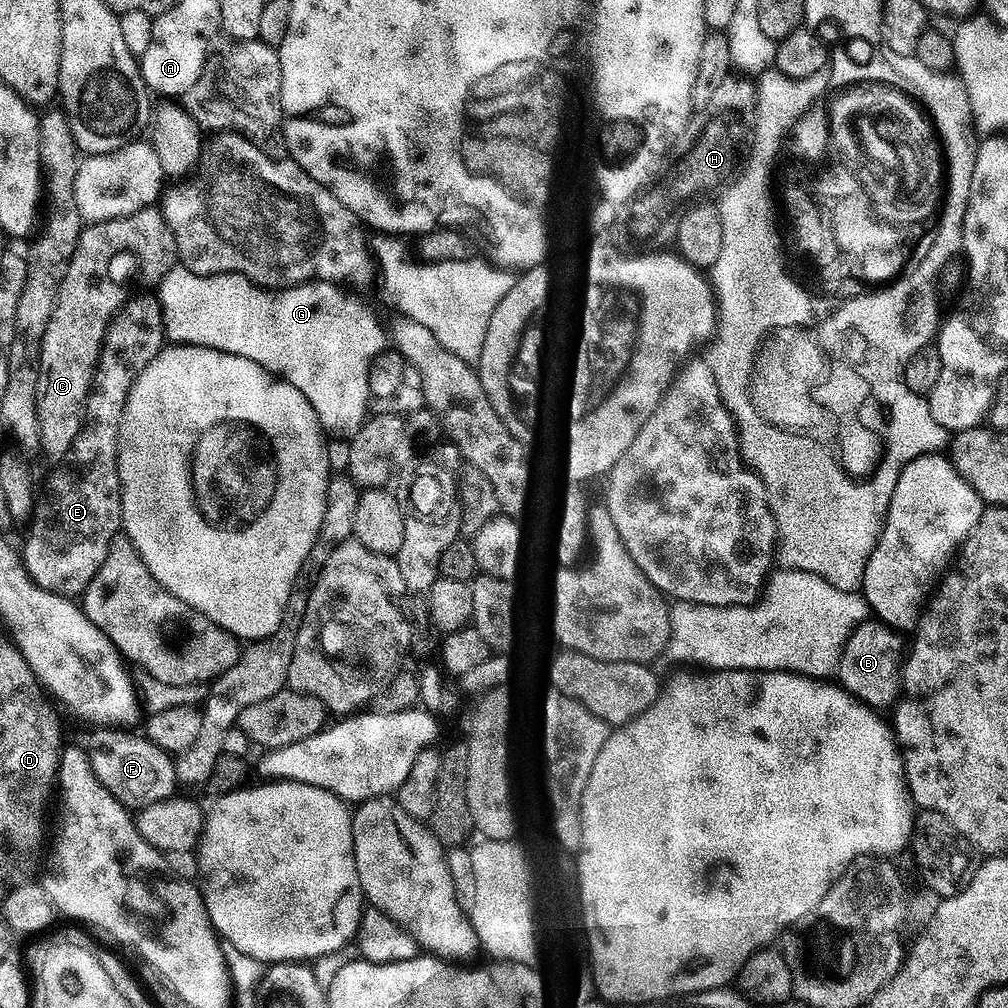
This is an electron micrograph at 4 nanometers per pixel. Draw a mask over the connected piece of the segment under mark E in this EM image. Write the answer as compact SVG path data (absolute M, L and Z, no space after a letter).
M155 295L129 299L120 313L112 319L108 333L104 335L104 345L100 351L100 361L96 367L94 390L88 393L84 407L84 425L74 438L74 446L55 465L44 484L44 493L39 493L27 525L28 537L22 547L22 561L28 578L35 584L48 590L50 594L79 597L98 574L98 566L106 562L106 550L110 542L122 532L122 502L120 501L120 471L118 454L120 453L120 426L124 422L124 407L130 390L142 370L154 362L161 348L165 347L164 323L160 318L160 302Z

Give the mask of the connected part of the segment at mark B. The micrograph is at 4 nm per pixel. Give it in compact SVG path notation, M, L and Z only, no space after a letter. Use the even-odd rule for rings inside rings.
M869 618L854 629L844 647L838 669L839 683L870 708L891 709L900 699L906 640L899 635L903 636L893 625Z

